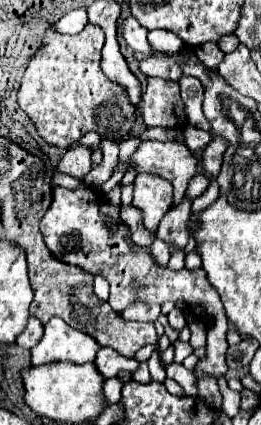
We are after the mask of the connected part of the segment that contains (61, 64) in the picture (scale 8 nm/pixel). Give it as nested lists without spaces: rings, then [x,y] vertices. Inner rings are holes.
[[[88,24],[80,34],[76,36],[64,36],[54,32],[52,28],[46,30],[44,36],[44,48],[40,54],[36,54],[26,72],[24,78],[20,80],[20,90],[18,90],[18,104],[20,108],[30,116],[30,120],[34,122],[38,134],[54,146],[66,148],[72,142],[80,140],[86,132],[96,132],[102,138],[114,140],[118,142],[122,136],[126,136],[130,132],[130,128],[134,126],[136,120],[136,108],[128,102],[126,90],[114,82],[110,82],[102,70],[100,70],[100,50],[104,44],[104,32],[102,28]]]

